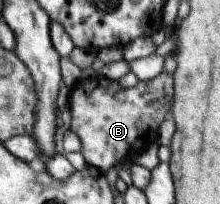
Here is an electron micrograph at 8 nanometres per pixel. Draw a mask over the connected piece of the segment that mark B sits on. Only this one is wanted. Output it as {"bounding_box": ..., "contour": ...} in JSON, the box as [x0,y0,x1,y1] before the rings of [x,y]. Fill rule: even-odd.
{"bounding_box":[69,70,171,174],"contour":[[[158,70],[153,80],[137,80],[135,86],[131,88],[121,88],[116,81],[95,76],[90,80],[81,81],[76,90],[70,91],[71,124],[69,130],[81,142],[80,154],[86,165],[93,166],[105,174],[115,162],[119,162],[131,150],[140,149],[151,142],[151,132],[157,130],[171,102],[171,76],[161,74],[161,72],[163,70]]]}

